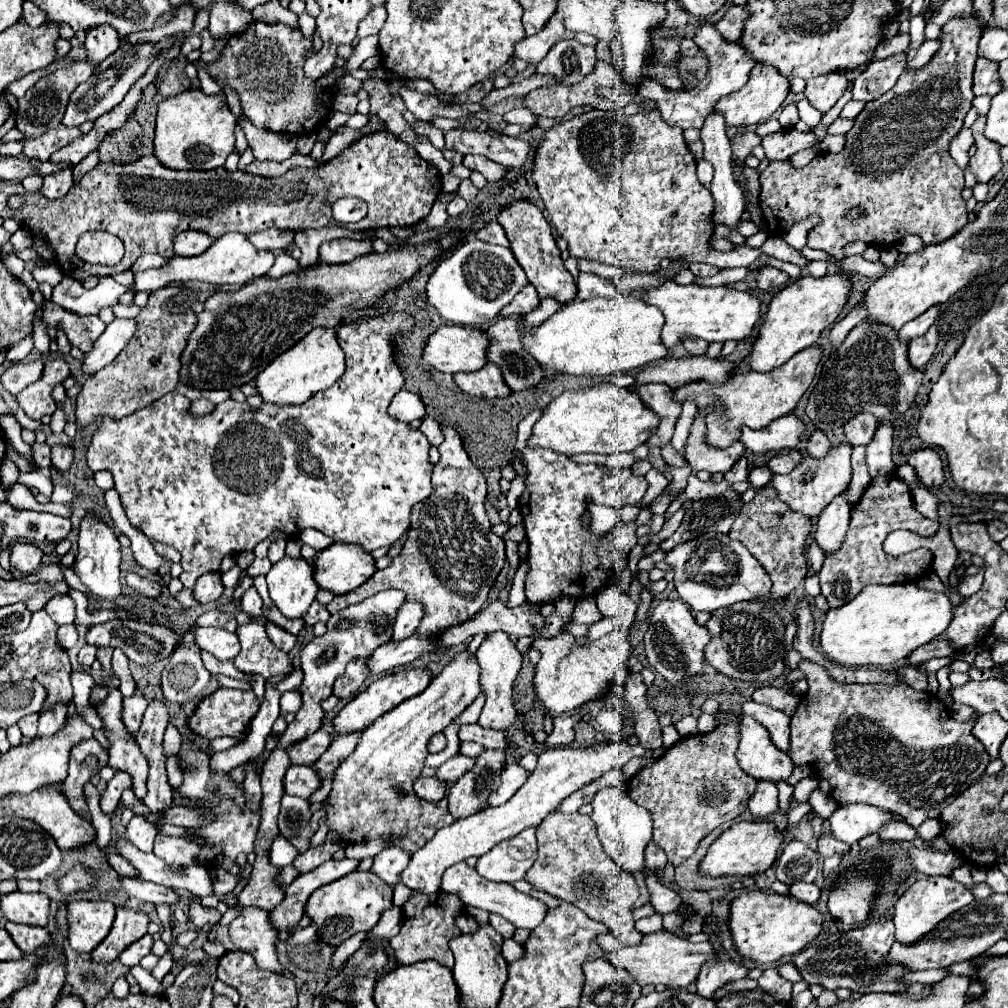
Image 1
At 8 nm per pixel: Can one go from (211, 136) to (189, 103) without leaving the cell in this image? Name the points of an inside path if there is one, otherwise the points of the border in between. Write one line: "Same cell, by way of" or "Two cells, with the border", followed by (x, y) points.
Same cell, by way of (194, 122)

